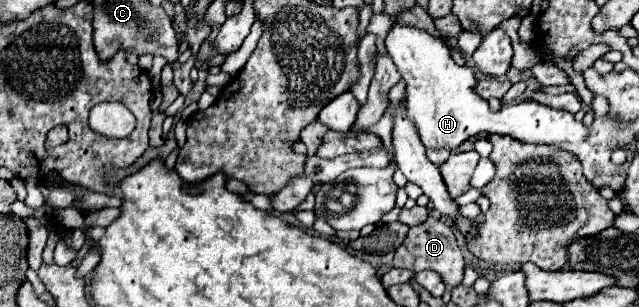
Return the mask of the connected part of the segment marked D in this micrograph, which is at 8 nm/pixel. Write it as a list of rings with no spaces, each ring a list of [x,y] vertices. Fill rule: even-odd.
[[[429,216],[423,224],[409,228],[403,244],[395,250],[395,258],[393,258],[393,266],[395,268],[409,268],[413,272],[421,272],[421,270],[433,270],[441,276],[441,280],[445,282],[445,286],[459,286],[463,280],[463,268],[465,268],[465,260],[463,254],[457,246],[457,240],[451,232],[451,228],[441,222],[439,218]]]

